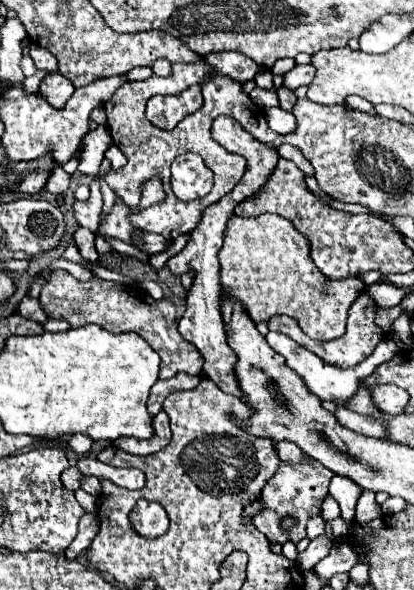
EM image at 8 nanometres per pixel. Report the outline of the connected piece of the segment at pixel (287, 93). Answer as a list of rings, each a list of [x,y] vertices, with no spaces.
[[[276,88],[276,94],[278,94],[278,100],[280,100],[280,108],[290,110],[294,106],[296,96],[294,96],[292,90],[288,90],[288,88]]]

